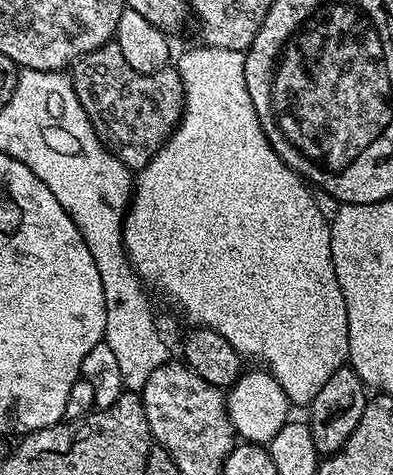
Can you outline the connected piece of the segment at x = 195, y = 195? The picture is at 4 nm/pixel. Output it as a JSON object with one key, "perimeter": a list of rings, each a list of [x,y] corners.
{"perimeter":[[[197,44],[177,62],[175,59],[174,69],[179,72],[184,85],[184,114],[176,125],[176,131],[165,140],[164,147],[135,175],[128,213],[124,216],[124,247],[130,264],[145,287],[152,289],[153,286],[170,301],[176,302],[177,308],[193,322],[193,327],[218,332],[218,336],[222,336],[222,340],[230,343],[245,359],[257,358],[260,361],[257,363],[263,364],[268,373],[276,377],[278,384],[282,384],[282,392],[286,392],[293,407],[308,408],[314,396],[322,392],[326,380],[348,362],[348,309],[330,252],[331,225],[318,212],[309,183],[295,174],[274,152],[270,140],[266,140],[254,100],[250,100],[250,92],[246,92],[244,55],[245,51],[234,48]]]}

